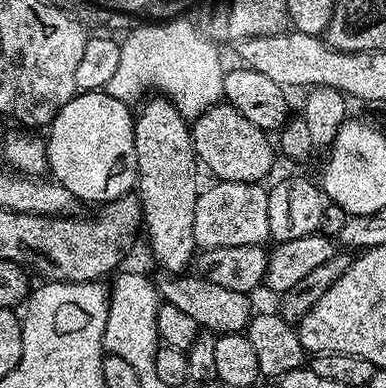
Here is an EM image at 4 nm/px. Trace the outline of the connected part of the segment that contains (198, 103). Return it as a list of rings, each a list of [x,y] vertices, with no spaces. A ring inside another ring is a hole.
[[[169,21],[138,25],[141,26],[138,30],[133,30],[126,38],[120,39],[119,68],[115,68],[115,76],[111,76],[111,80],[105,85],[104,93],[115,96],[115,100],[120,102],[133,104],[148,86],[154,86],[157,89],[154,91],[160,92],[170,102],[175,103],[177,111],[186,120],[192,120],[198,118],[207,108],[222,101],[226,67],[221,66],[221,54],[217,51],[220,49],[201,30],[197,31],[189,22]]]

